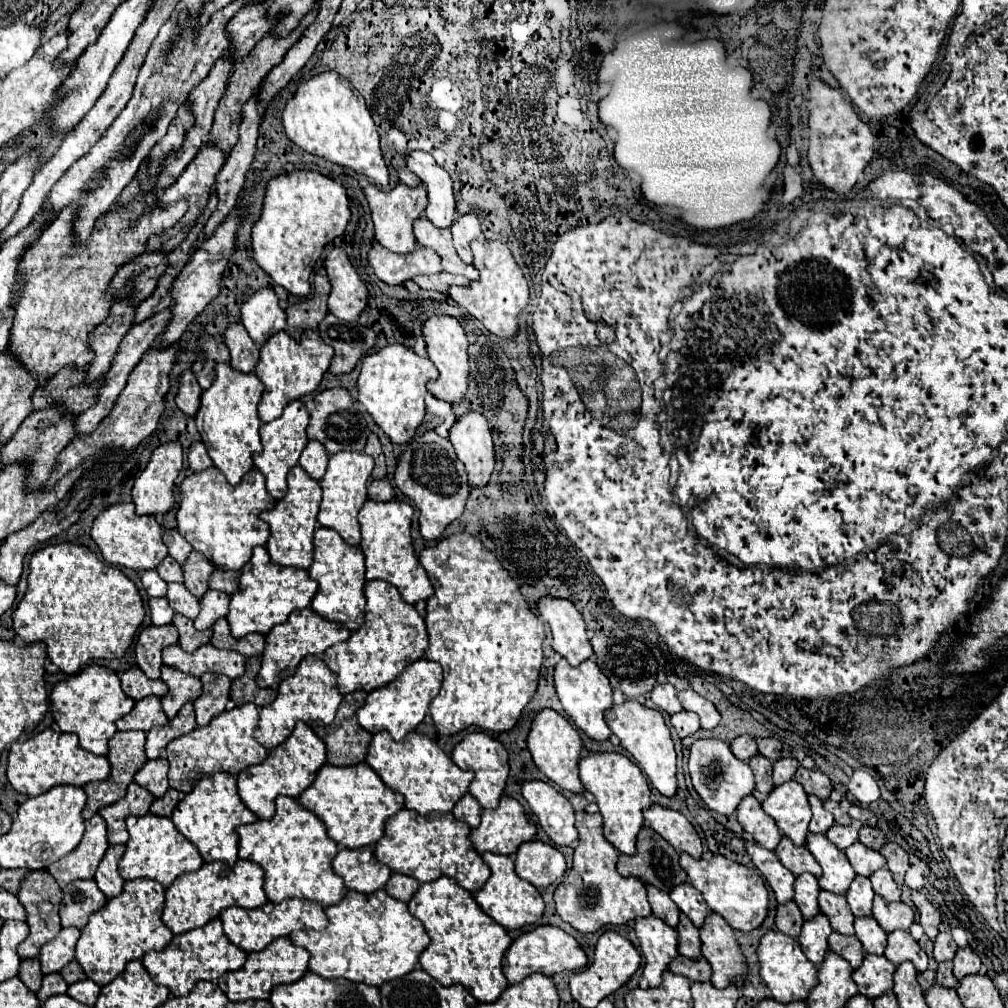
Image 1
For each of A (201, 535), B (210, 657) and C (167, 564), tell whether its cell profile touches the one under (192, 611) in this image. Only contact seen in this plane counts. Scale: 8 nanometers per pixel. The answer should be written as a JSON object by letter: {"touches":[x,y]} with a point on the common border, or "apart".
{"A":"apart","B":"apart","C":{"touches":[175,581]}}

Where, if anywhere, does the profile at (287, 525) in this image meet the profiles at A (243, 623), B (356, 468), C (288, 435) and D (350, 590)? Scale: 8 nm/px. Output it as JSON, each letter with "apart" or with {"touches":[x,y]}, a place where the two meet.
{"A":{"touches":[278,563]},"B":{"touches":[319,502]},"C":{"touches":[286,482]},"D":{"touches":[312,548]}}

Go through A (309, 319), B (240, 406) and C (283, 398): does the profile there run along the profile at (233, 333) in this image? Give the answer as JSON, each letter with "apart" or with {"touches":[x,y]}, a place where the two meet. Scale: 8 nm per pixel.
{"A":"apart","B":{"touches":[239,369]},"C":{"touches":[258,358]}}

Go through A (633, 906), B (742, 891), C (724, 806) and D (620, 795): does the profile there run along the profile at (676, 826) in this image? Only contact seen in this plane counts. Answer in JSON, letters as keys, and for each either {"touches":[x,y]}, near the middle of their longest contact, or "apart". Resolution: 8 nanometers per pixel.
{"A":"apart","B":{"touches":[690,855]},"C":"apart","D":{"touches":[642,813]}}

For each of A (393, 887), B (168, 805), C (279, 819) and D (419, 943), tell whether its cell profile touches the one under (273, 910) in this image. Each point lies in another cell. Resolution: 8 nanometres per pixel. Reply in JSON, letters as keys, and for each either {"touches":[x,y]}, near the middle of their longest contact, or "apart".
{"A":"apart","B":"apart","C":{"touches":[300,898]},"D":{"touches":[310,929]}}

